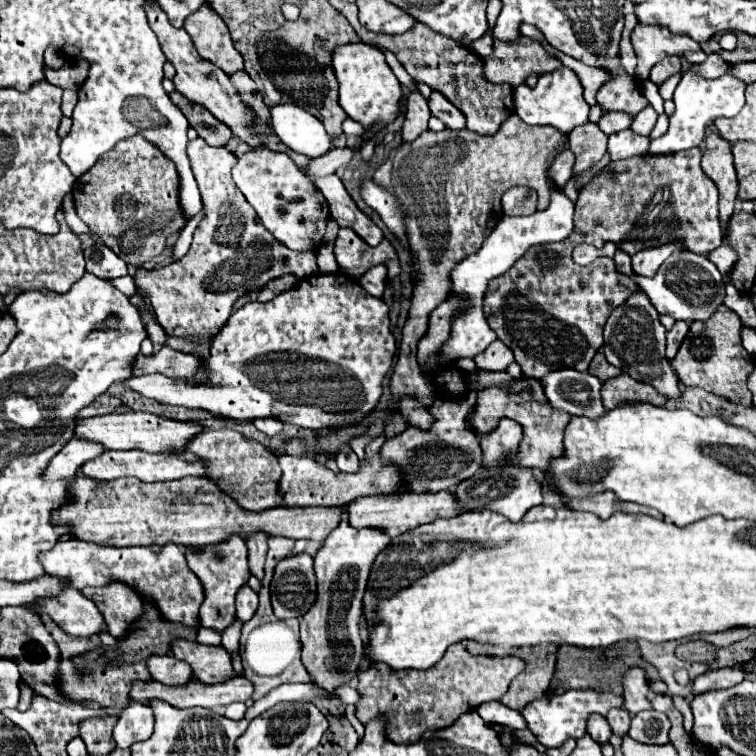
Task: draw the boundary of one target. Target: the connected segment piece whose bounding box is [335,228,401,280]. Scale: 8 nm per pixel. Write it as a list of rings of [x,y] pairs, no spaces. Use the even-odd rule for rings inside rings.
[[[341,228],[337,234],[335,260],[337,260],[339,270],[343,270],[345,274],[349,274],[355,280],[359,280],[369,268],[373,268],[377,264],[387,266],[387,280],[393,280],[401,272],[397,254],[387,240],[383,240],[381,246],[371,248],[369,244],[359,240],[359,236],[355,236],[355,232],[351,232],[347,228]]]

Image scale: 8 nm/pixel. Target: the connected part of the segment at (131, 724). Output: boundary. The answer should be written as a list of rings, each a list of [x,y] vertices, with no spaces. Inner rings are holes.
[[[129,704],[117,720],[117,726],[113,730],[113,738],[117,742],[117,748],[131,748],[131,744],[139,740],[147,740],[153,734],[153,710],[145,704]]]

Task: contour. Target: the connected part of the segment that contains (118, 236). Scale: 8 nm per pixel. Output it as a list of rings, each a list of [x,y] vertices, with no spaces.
[[[141,134],[119,140],[111,152],[99,158],[95,168],[75,180],[71,194],[77,216],[107,248],[131,266],[141,266],[159,256],[167,240],[185,226],[179,212],[179,176],[175,164]]]

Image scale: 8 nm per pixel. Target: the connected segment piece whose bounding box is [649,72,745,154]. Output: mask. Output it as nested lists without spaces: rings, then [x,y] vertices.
[[[685,72],[673,96],[675,114],[669,118],[669,130],[665,136],[651,142],[649,152],[651,154],[671,154],[671,152],[699,146],[705,140],[705,132],[709,124],[713,124],[715,118],[719,116],[731,118],[743,108],[743,92],[745,92],[745,84],[735,76],[723,74],[717,80],[705,80],[695,72]]]

